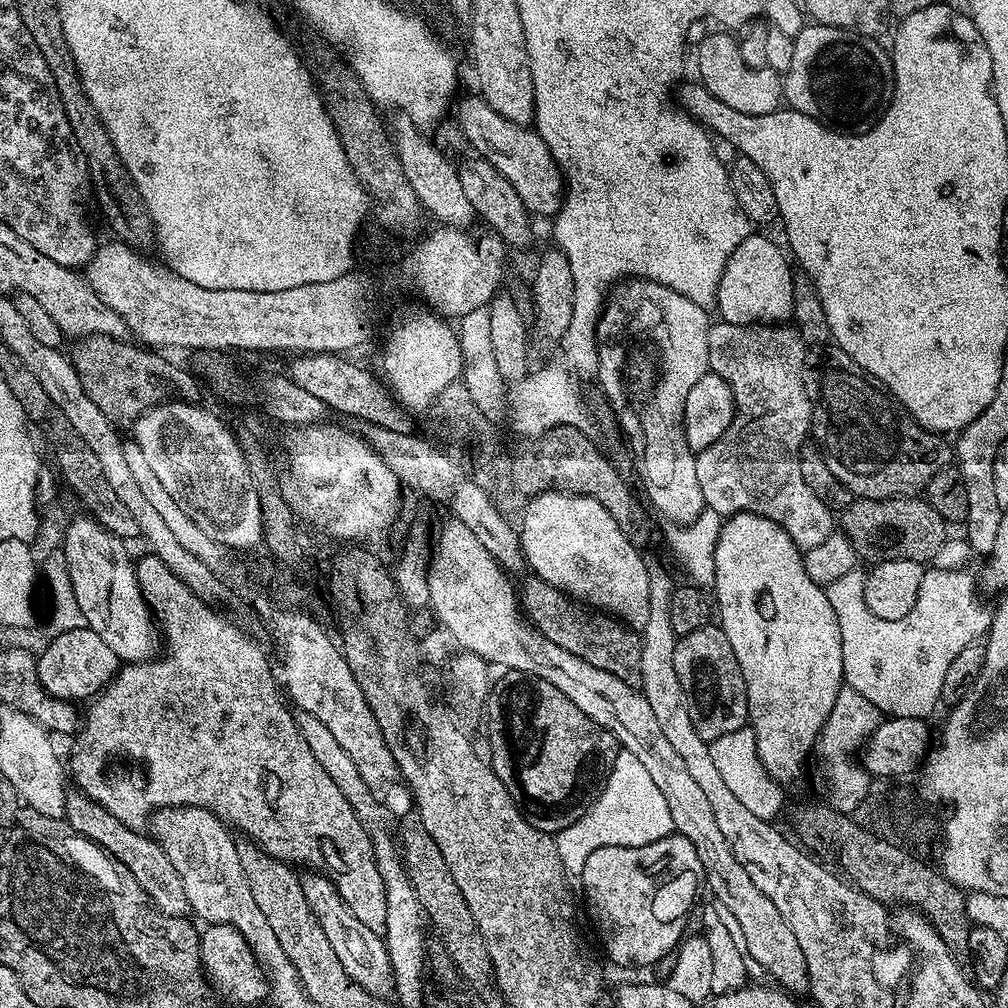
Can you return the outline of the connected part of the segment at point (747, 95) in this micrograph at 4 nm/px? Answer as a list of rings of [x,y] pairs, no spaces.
[[[724,30],[716,31],[705,37],[695,49],[696,68],[700,71],[699,83],[703,84],[706,90],[710,90],[710,94],[726,102],[726,106],[734,106],[734,110],[742,114],[757,116],[777,111],[782,104],[781,77],[767,66],[751,68],[744,61],[744,56],[740,53],[735,38],[732,37],[735,35]]]

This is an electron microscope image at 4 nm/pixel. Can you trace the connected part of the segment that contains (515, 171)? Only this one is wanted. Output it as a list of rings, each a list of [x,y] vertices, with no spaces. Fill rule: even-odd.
[[[479,94],[468,96],[460,105],[455,105],[454,116],[460,123],[460,132],[468,139],[473,153],[483,156],[510,186],[518,193],[518,198],[527,206],[533,217],[552,218],[560,208],[565,193],[565,177],[556,160],[551,156],[550,146],[538,132],[528,126],[521,126],[502,118]]]

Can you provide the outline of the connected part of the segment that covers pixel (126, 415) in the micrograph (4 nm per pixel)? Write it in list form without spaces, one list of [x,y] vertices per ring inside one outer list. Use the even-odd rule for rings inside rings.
[[[85,336],[77,339],[70,351],[74,370],[78,370],[78,378],[82,381],[82,390],[90,394],[94,406],[98,406],[108,420],[117,426],[132,426],[148,408],[163,404],[169,398],[189,402],[197,399],[201,384],[199,379],[196,381],[186,369],[171,364],[164,357],[167,355],[136,342],[128,342],[114,336]]]

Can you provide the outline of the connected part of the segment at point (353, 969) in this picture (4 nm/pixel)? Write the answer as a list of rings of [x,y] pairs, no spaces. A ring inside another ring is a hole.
[[[316,870],[309,871],[309,873],[308,877],[305,875],[301,879],[300,885],[306,894],[306,902],[310,902],[310,910],[314,910],[314,918],[318,918],[318,926],[322,926],[322,931],[326,933],[326,938],[330,941],[334,954],[338,954],[338,960],[342,962],[342,968],[346,970],[353,984],[362,986],[362,990],[366,990],[370,995],[381,998],[391,997],[395,989],[395,978],[392,976],[385,937],[381,933],[370,930],[370,926],[365,926],[359,920],[357,915],[354,914],[354,910],[350,910],[350,906],[346,906],[342,894],[338,894],[335,883],[329,880],[327,875],[321,874]]]

